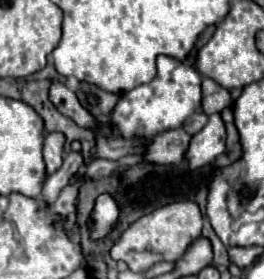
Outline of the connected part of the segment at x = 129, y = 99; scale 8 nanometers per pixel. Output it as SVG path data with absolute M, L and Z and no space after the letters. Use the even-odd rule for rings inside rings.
M160 56L156 62L158 62L156 78L148 84L142 84L122 94L114 108L112 122L118 126L118 134L122 138L132 136L152 138L162 130L180 128L182 122L200 108L200 74L190 64L182 64L168 56Z

